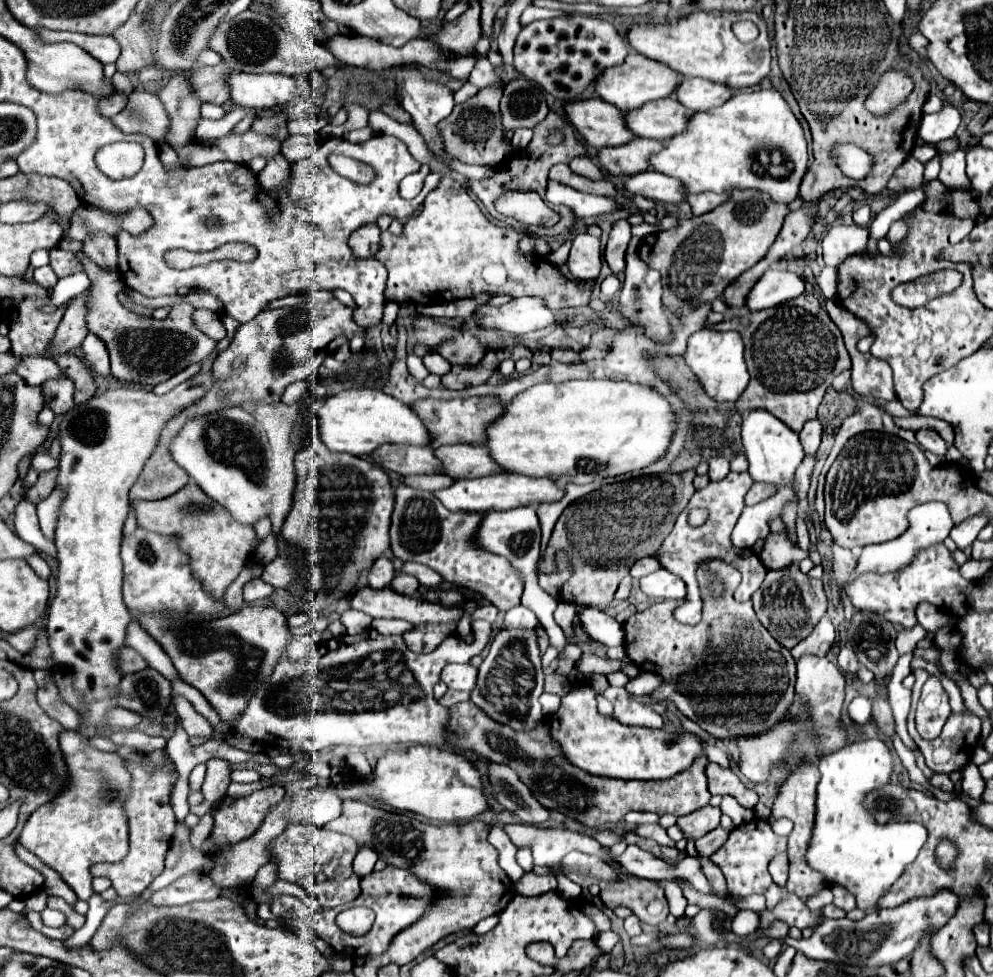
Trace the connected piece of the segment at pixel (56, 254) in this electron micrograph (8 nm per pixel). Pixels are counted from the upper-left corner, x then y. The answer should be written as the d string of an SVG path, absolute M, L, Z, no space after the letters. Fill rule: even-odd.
M53 248L49 254L51 254L49 266L53 268L53 272L55 272L59 278L65 278L65 276L69 276L69 274L75 274L75 272L83 270L73 252L67 252L67 250L61 250L61 248Z

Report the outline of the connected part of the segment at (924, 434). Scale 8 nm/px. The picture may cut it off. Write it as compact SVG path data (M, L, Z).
M919 430L917 432L917 442L921 444L921 448L925 448L925 450L937 454L937 456L945 456L945 452L947 452L945 440L933 430Z

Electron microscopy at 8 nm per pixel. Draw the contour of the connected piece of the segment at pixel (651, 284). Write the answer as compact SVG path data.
M633 236L629 242L629 248L627 248L627 256L625 256L627 268L625 268L625 282L623 282L621 296L619 296L619 306L621 306L621 314L625 320L647 328L647 334L661 344L669 338L669 318L661 304L661 276L659 276L659 272L653 272L639 258L639 246L641 246L641 238Z

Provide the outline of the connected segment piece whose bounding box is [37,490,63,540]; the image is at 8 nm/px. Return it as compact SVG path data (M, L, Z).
M55 490L51 492L49 498L45 498L43 502L37 504L37 514L39 514L39 526L41 532L47 540L53 540L53 530L55 530L55 514L59 510L59 502L61 502L61 494Z

